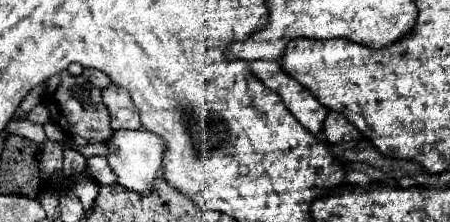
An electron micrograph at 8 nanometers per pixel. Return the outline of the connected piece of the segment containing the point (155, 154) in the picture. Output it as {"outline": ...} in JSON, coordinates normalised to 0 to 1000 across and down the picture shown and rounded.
{"outline":[[[260,590],[251,608],[251,626],[238,635],[242,662],[242,698],[238,725],[251,761],[251,779],[260,788],[264,824],[309,878],[336,878],[340,869],[340,833],[358,788],[362,761],[362,689],[367,689],[367,635],[353,626],[344,599],[331,590]]]}

